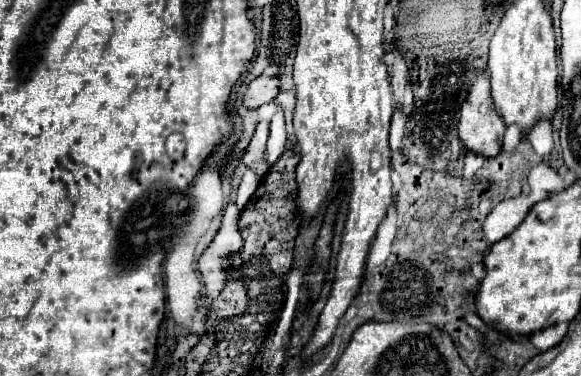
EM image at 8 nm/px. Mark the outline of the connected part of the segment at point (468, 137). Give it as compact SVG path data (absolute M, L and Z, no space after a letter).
M485 72L475 76L475 80L469 88L469 94L467 94L465 102L461 104L461 118L459 118L457 128L459 128L459 138L461 138L461 142L465 144L467 150L473 150L473 152L477 152L481 156L487 156L487 158L493 158L501 152L505 122L503 122L501 114L497 112L497 108L493 104L491 84L489 84L489 76Z

